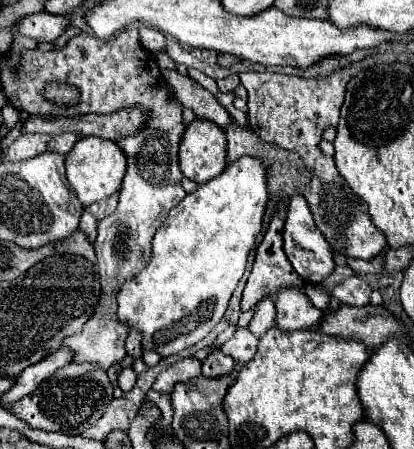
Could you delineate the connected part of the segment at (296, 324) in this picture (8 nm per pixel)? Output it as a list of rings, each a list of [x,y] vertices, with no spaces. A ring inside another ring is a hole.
[[[280,290],[276,298],[276,328],[282,332],[310,330],[322,320],[322,310],[314,308],[300,290]]]

